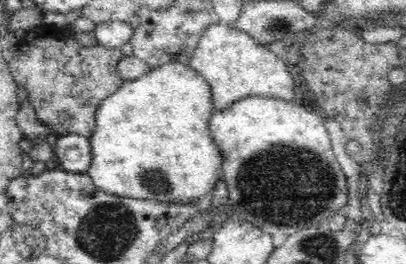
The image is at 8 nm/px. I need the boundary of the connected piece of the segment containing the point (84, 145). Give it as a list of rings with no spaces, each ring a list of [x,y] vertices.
[[[67,135],[67,137],[54,137],[56,152],[61,166],[66,172],[86,173],[94,160],[91,139],[82,135]]]

